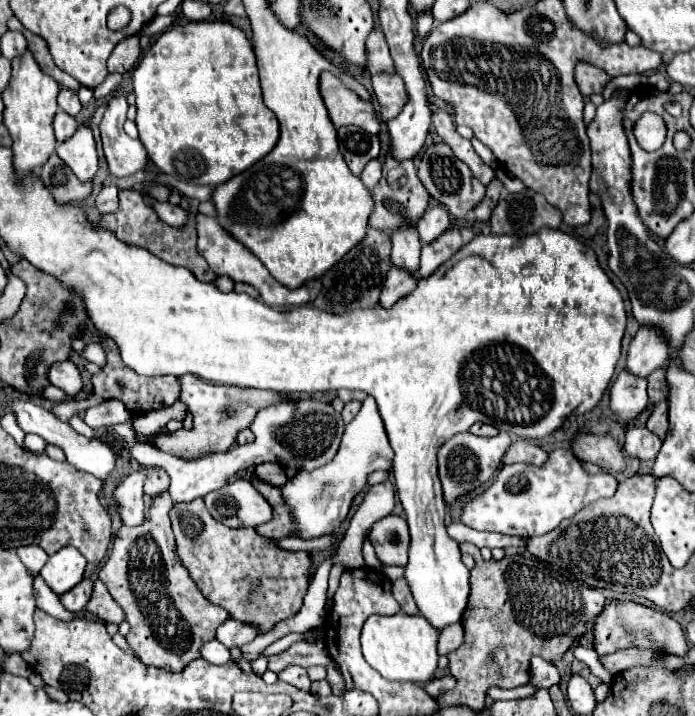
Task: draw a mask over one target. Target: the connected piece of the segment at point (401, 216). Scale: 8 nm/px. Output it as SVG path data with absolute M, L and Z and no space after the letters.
M388 149L384 165L382 165L382 179L372 189L372 199L374 199L374 211L370 215L370 225L390 233L392 229L396 229L400 225L416 225L416 221L424 213L424 207L428 207L430 195L416 175L414 161L412 159L398 161L398 159L394 159L392 149Z

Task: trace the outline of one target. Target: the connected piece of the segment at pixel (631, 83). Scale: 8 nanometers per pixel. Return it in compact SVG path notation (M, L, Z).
M641 74L622 75L612 78L608 85L606 85L602 95L605 101L611 98L615 89L626 88L630 91L637 89L638 87L646 86L647 78Z

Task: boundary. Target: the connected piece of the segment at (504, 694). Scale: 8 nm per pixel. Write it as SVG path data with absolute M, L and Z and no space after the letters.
M522 685L522 687L514 687L512 689L502 689L502 687L490 687L488 689L488 695L494 700L512 700L518 699L518 697L526 697L526 695L532 695L536 689L532 685Z

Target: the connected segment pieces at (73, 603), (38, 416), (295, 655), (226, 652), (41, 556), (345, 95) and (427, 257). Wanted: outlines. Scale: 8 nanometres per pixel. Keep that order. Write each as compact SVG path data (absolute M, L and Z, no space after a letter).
M82 579L66 595L62 595L64 607L68 607L70 611L82 611L82 609L86 609L86 603L88 603L88 599L92 595L92 589L94 589L94 581L92 579Z
M16 397L16 399L10 399L8 411L14 413L14 417L16 417L16 421L18 421L18 425L24 433L36 433L42 439L46 439L46 443L60 447L66 453L66 461L72 463L76 469L88 471L88 473L96 475L98 479L106 479L108 473L114 469L114 453L110 451L110 447L106 443L102 443L98 439L88 439L84 435L78 435L66 421L60 421L50 409L38 405L30 399Z
M302 641L290 645L286 651L272 655L268 659L268 669L274 673L280 673L288 665L300 665L300 667L312 667L312 665L322 665L328 667L332 663L332 657L328 655L328 649L324 647L322 641Z
M216 639L205 643L200 649L200 654L203 659L216 665L222 665L231 659L230 650Z
M26 545L26 547L18 547L16 549L18 557L22 559L22 563L32 571L32 575L38 575L40 569L44 567L48 555L42 551L42 547L36 547L36 545Z
M328 71L320 75L320 93L336 129L344 125L356 125L368 133L380 131L380 121L374 105L346 89L342 81Z
M450 227L448 231L444 231L440 235L440 239L428 243L422 247L422 259L420 259L420 269L418 273L422 277L428 277L432 275L446 259L450 259L460 247L462 247L462 237L460 237L460 231L458 227Z

